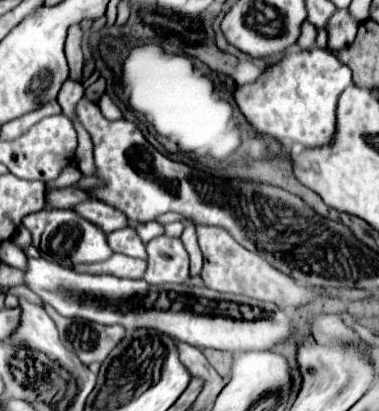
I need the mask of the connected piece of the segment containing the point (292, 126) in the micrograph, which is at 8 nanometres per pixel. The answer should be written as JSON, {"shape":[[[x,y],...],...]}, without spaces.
{"shape":[[[304,50],[298,54],[284,56],[278,64],[274,64],[266,76],[260,76],[254,84],[248,86],[238,86],[234,92],[236,104],[242,110],[242,114],[248,118],[248,122],[256,128],[256,132],[272,136],[280,142],[290,142],[290,144],[300,144],[302,148],[322,148],[330,142],[334,142],[334,132],[336,132],[336,108],[338,108],[338,96],[342,90],[352,84],[352,72],[346,64],[338,60],[336,54],[330,50]]]}

